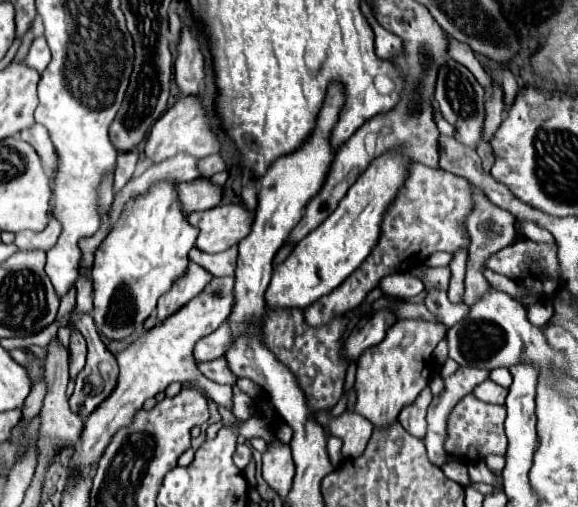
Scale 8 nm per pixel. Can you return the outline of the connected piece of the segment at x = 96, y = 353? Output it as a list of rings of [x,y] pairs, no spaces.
[[[76,308],[70,312],[70,320],[74,320],[76,330],[82,332],[82,336],[86,338],[88,344],[88,358],[86,358],[86,366],[82,368],[82,372],[76,376],[76,390],[70,396],[70,406],[76,414],[80,416],[88,416],[92,414],[92,410],[96,410],[96,406],[100,406],[100,402],[104,402],[104,398],[108,398],[108,394],[112,394],[112,390],[116,388],[116,378],[118,378],[118,362],[114,358],[114,354],[104,346],[104,342],[100,340],[100,334],[96,330],[94,318],[90,314],[76,314]]]

